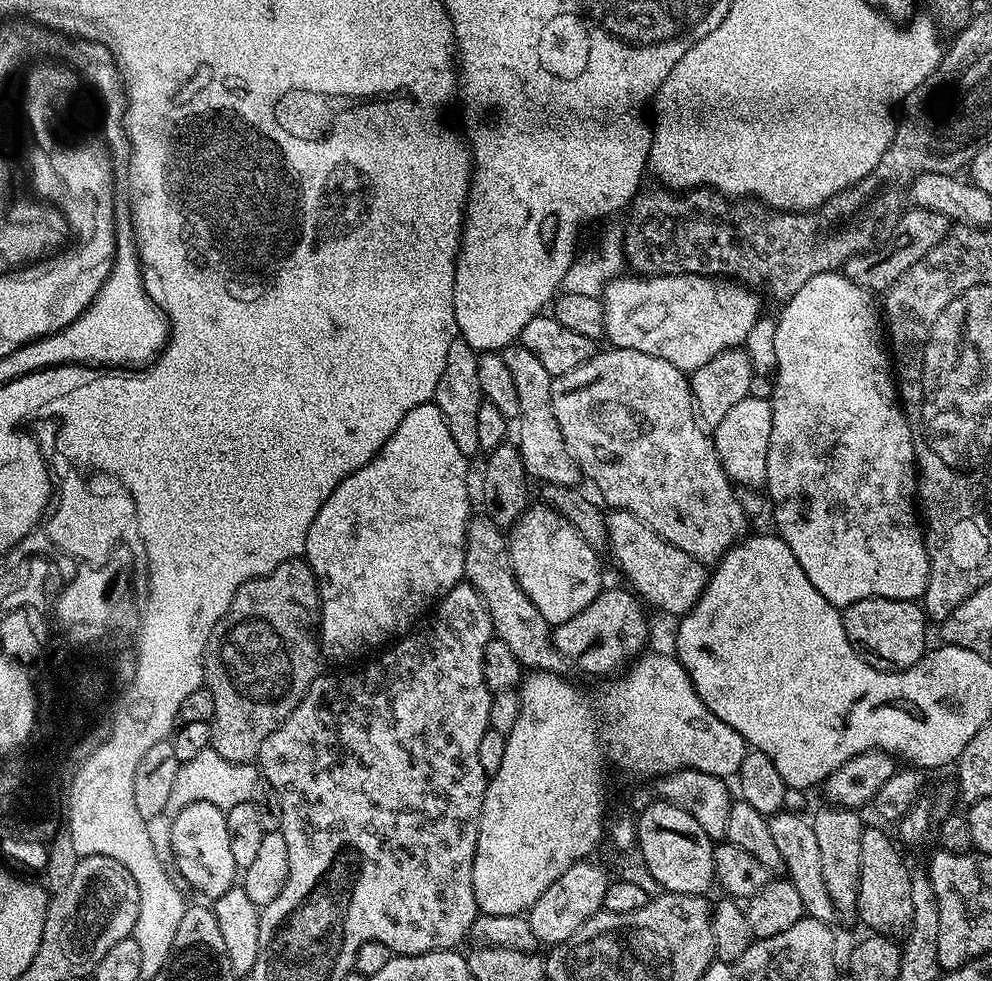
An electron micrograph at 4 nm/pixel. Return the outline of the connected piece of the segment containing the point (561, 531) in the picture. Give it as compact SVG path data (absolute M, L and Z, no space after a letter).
M533 503L523 514L520 520L507 533L508 553L512 559L512 569L516 571L516 580L522 586L522 590L534 606L538 606L538 614L546 618L550 625L558 625L562 622L570 622L574 614L579 614L594 602L594 598L602 591L600 584L600 560L596 557L596 548L586 542L578 534L570 522L553 508L545 506L543 503Z

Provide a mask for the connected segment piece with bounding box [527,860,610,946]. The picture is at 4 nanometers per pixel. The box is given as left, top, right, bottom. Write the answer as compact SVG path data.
M592 860L580 861L570 867L529 909L527 919L537 941L546 942L548 946L560 944L577 932L590 917L601 911L610 876L607 876L605 870L593 862Z

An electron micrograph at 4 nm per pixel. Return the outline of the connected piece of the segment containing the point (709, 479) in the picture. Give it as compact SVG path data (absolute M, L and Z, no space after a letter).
M609 347L607 351L597 351L582 366L557 376L552 381L554 418L558 418L558 426L562 430L562 438L566 442L568 452L578 462L583 479L592 480L593 486L600 491L599 499L601 501L604 499L609 504L607 506L609 509L629 512L631 516L641 520L654 534L658 534L666 542L678 546L678 550L690 554L690 558L694 558L705 566L715 565L726 555L728 549L733 548L745 535L744 527L747 526L748 520L744 517L743 506L736 501L737 489L724 472L723 466L720 465L709 433L698 423L689 377L678 366L666 362L666 358L654 358L654 354L642 354L642 350Z

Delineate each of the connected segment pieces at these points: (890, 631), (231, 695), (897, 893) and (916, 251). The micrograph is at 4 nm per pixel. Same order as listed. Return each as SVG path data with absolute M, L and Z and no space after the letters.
M875 596L849 604L842 615L846 638L850 638L854 650L863 660L870 662L870 666L883 672L901 672L914 666L929 647L929 621L923 607L915 600Z
M307 559L287 560L270 574L238 586L226 614L210 630L203 654L203 687L214 694L210 746L226 762L253 763L262 742L302 702L322 672L319 630L320 585Z
M865 827L860 839L862 862L855 915L875 935L900 938L907 933L910 922L914 922L914 902L910 898L913 873L908 872L908 864L900 857L897 841L893 840L880 828Z
M915 206L909 208L909 212L901 214L900 221L892 232L892 241L889 242L888 249L885 252L863 252L861 256L847 260L842 269L845 278L868 292L883 294L894 282L898 282L898 278L902 278L902 274L906 274L906 270L910 270L910 266L914 266L914 262L930 254L930 250L934 250L934 246L938 246L938 242L942 242L948 235L950 222L942 214Z

